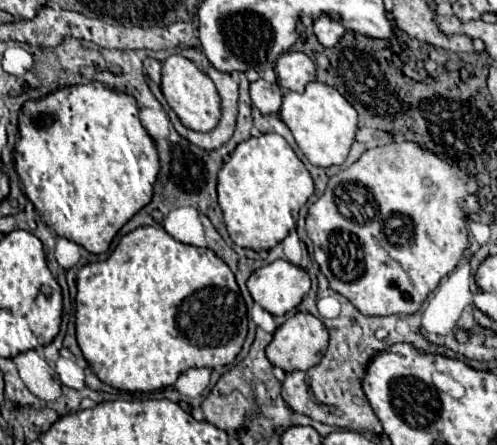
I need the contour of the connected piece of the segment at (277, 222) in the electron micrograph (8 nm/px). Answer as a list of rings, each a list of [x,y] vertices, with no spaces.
[[[276,133],[242,141],[218,173],[218,203],[230,239],[238,247],[254,251],[268,251],[284,241],[284,237],[296,229],[298,211],[312,193],[314,181],[308,169],[288,141]]]

